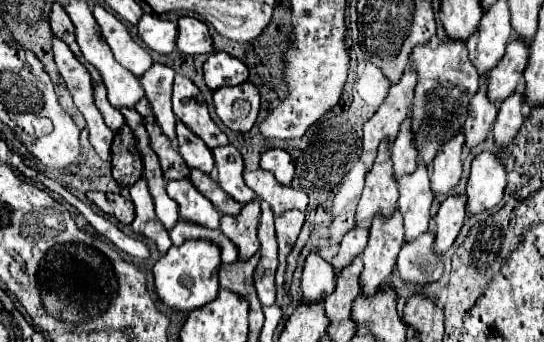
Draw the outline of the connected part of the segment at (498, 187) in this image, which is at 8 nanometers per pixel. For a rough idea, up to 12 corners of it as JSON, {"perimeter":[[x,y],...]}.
{"perimeter":[[496,154],[472,160],[466,186],[470,214],[492,210],[506,188]]}

